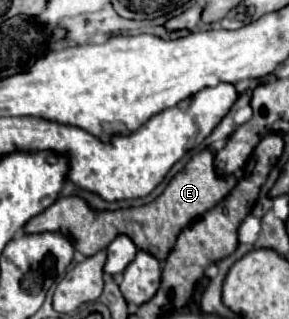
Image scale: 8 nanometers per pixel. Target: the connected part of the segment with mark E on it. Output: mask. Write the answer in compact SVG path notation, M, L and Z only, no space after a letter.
M211 148L197 152L189 160L189 164L185 166L185 172L179 172L169 182L165 192L157 200L153 200L145 206L109 212L109 210L93 210L79 196L65 196L65 198L59 198L55 204L51 204L47 210L43 210L43 214L37 214L35 218L31 218L25 226L25 230L33 232L33 234L35 232L59 232L61 230L63 234L71 236L75 250L83 252L85 256L93 256L99 250L105 250L109 246L109 242L115 240L115 236L127 234L135 242L137 248L153 254L157 260L165 260L167 254L171 252L171 248L175 246L179 232L189 222L193 222L197 216L205 214L217 202L221 202L235 186L231 178L217 176L215 166L213 166L213 158L215 158L215 152Z

